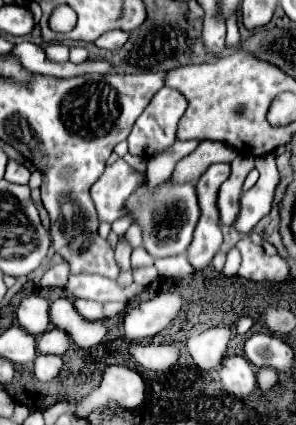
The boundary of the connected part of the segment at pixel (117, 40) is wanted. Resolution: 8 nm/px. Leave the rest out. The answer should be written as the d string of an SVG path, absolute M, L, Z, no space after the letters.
M111 30L111 32L107 32L107 34L103 34L103 36L99 36L99 40L95 40L95 44L99 46L99 48L107 48L107 50L115 50L115 48L121 48L125 42L127 42L127 32L123 32L123 30Z

